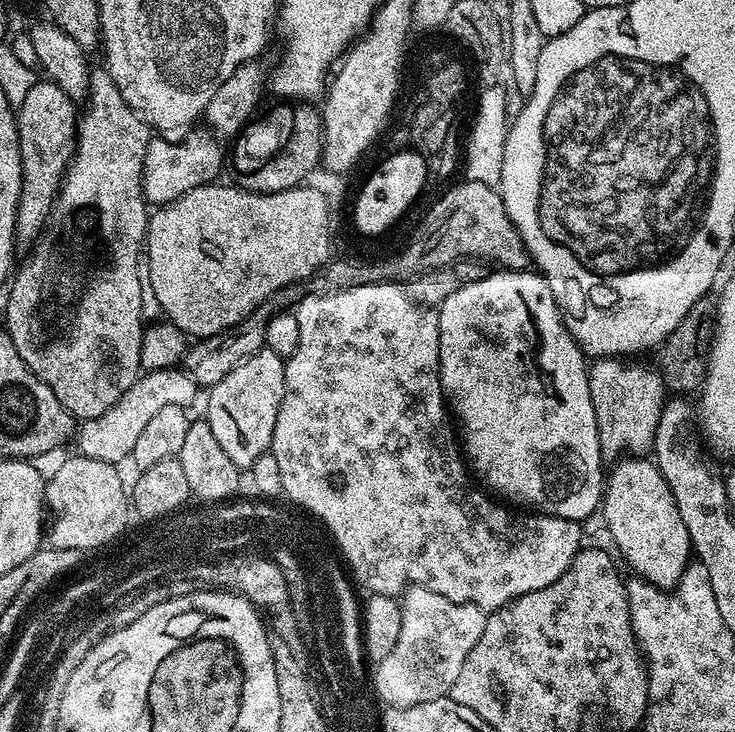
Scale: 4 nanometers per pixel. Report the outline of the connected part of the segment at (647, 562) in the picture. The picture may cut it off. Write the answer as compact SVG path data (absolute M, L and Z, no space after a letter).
M629 455L607 473L602 497L604 524L620 551L619 559L633 568L639 579L650 582L656 588L671 590L682 578L693 559L690 534L686 534L686 522L674 502L674 494L656 469L655 463L644 456Z

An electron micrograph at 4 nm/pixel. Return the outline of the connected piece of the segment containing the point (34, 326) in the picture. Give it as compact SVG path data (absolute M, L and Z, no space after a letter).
M107 70L93 71L89 75L88 95L84 106L85 108L82 108L79 113L76 125L76 153L72 155L68 169L64 171L64 176L60 179L60 188L56 192L56 200L52 204L53 213L57 217L60 215L60 224L54 225L55 223L53 223L51 226L45 227L39 240L31 249L31 252L33 251L32 257L21 268L19 265L15 269L10 280L12 289L8 292L8 305L4 308L5 321L3 320L10 338L14 342L14 350L18 350L22 362L26 362L28 369L39 380L46 382L46 386L50 386L50 390L54 390L54 398L58 398L58 402L62 404L64 409L80 422L98 418L106 413L106 410L109 410L122 398L122 394L137 380L142 372L140 355L142 354L142 338L144 337L146 321L142 314L142 293L138 287L138 278L142 267L142 249L146 244L150 219L150 208L144 199L144 191L142 190L142 166L146 158L148 144L154 138L147 122L122 98L118 86L114 86Z

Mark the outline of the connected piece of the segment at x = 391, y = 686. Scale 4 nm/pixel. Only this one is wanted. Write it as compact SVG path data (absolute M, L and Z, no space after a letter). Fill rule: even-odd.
M419 586L405 588L398 603L402 618L398 642L394 642L394 650L390 650L390 654L386 654L386 658L375 665L374 673L376 696L379 703L388 708L418 706L418 702L430 702L439 696L449 695L454 686L454 678L458 678L458 670L462 670L462 662L466 662L470 650L474 650L474 642L482 638L482 630L488 621L484 609L473 604L456 604L434 590Z

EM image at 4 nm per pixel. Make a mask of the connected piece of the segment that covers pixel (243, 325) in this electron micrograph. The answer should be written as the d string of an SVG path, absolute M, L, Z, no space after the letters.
M301 282L280 288L274 294L267 296L242 322L224 328L213 336L197 339L184 354L183 370L200 386L211 386L222 382L222 378L226 378L226 374L230 374L230 370L234 370L234 366L246 362L254 354L258 354L264 349L266 326L270 322L270 318L274 318L282 311L291 309L304 296L309 295L310 288L307 288L308 286L307 283Z

